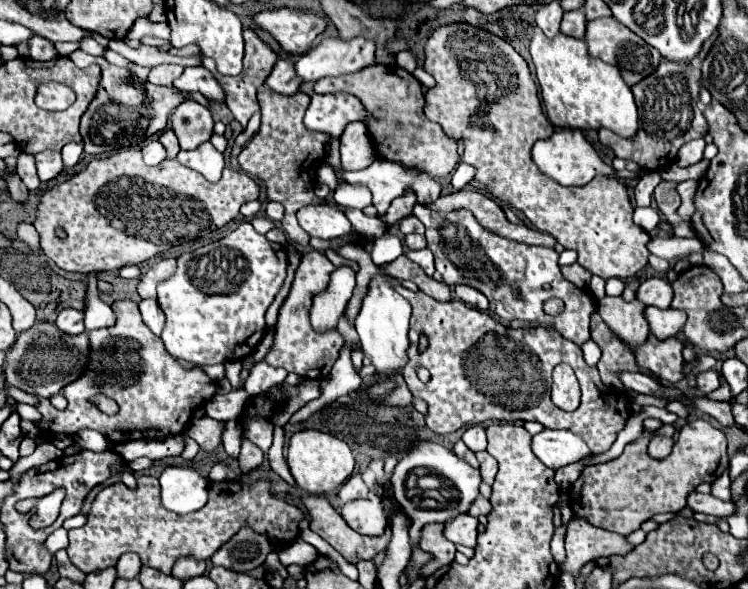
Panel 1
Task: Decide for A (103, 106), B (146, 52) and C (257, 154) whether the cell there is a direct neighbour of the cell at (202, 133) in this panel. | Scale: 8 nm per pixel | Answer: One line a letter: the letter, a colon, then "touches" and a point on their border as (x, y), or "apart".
A: touches (173, 110)
B: apart
C: apart

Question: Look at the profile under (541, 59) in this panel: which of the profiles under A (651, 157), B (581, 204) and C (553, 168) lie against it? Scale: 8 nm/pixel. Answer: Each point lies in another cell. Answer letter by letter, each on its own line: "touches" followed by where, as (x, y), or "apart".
A: touches (637, 120)
B: touches (546, 114)
C: touches (572, 128)

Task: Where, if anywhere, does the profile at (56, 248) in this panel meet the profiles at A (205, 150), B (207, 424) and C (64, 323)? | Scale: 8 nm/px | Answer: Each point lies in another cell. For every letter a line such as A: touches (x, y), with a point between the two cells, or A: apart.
A: touches (200, 172)
B: apart
C: apart

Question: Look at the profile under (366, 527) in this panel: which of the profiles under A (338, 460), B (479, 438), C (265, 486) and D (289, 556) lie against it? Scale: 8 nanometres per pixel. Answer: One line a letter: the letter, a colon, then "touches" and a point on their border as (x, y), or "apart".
A: apart
B: apart
C: apart
D: apart

